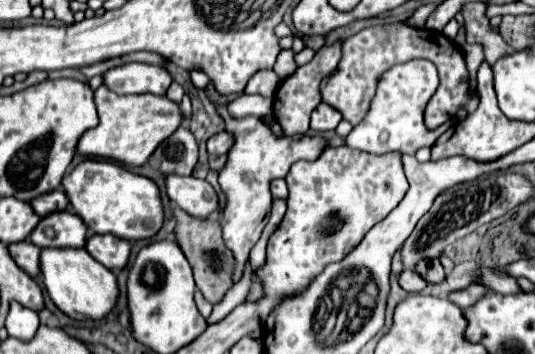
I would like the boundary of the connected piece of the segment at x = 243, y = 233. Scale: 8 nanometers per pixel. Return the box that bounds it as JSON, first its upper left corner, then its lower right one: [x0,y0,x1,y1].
[218,105,328,283]

